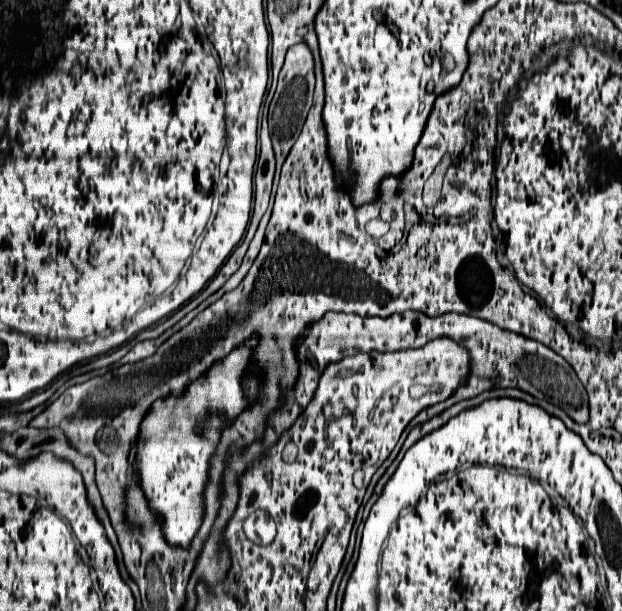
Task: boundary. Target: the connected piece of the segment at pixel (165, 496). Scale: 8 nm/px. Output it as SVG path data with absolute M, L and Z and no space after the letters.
M251 334L249 338L245 338L225 358L211 364L211 368L201 378L193 380L181 396L169 394L167 398L155 400L139 426L133 470L139 476L139 484L145 492L149 510L157 518L161 518L161 532L171 548L189 546L201 526L201 518L203 518L203 510L205 510L205 504L203 504L205 486L209 480L211 458L219 446L219 438L225 430L225 422L235 422L237 416L241 414L241 408L253 406L247 392L243 390L243 378L253 376L253 378L257 378L259 384L263 384L263 370L257 366L257 360L255 360L255 350L259 346L259 338L261 336L257 336L257 334Z

